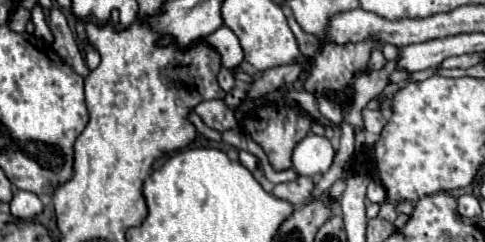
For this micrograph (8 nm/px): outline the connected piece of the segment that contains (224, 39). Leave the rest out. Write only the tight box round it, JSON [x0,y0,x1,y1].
[204,25,254,83]

